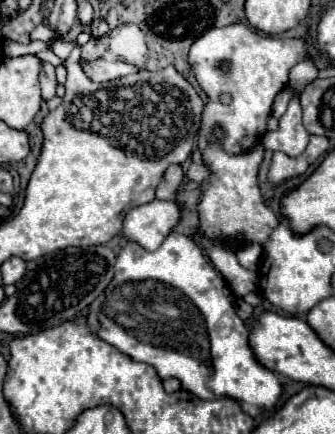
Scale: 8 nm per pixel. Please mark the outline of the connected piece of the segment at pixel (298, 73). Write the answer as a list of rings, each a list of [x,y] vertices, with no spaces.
[[[303,59],[303,61],[299,61],[291,69],[291,73],[289,73],[289,85],[291,87],[303,87],[303,85],[315,81],[317,75],[319,75],[319,69],[317,69],[315,61],[313,59]]]

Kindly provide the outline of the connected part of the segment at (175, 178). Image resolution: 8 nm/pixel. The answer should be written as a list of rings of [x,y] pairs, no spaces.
[[[171,165],[157,187],[157,199],[177,199],[183,179],[185,179],[183,169],[179,165]]]

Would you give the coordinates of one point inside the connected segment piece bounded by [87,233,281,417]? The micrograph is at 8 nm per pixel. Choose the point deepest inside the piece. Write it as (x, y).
(189, 338)

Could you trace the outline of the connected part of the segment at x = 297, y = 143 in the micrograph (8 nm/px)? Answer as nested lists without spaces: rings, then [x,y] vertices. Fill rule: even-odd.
[[[293,95],[285,115],[281,117],[279,129],[267,133],[267,145],[271,151],[283,151],[289,157],[299,157],[305,151],[309,143],[309,133],[301,123],[299,109],[299,95]]]

